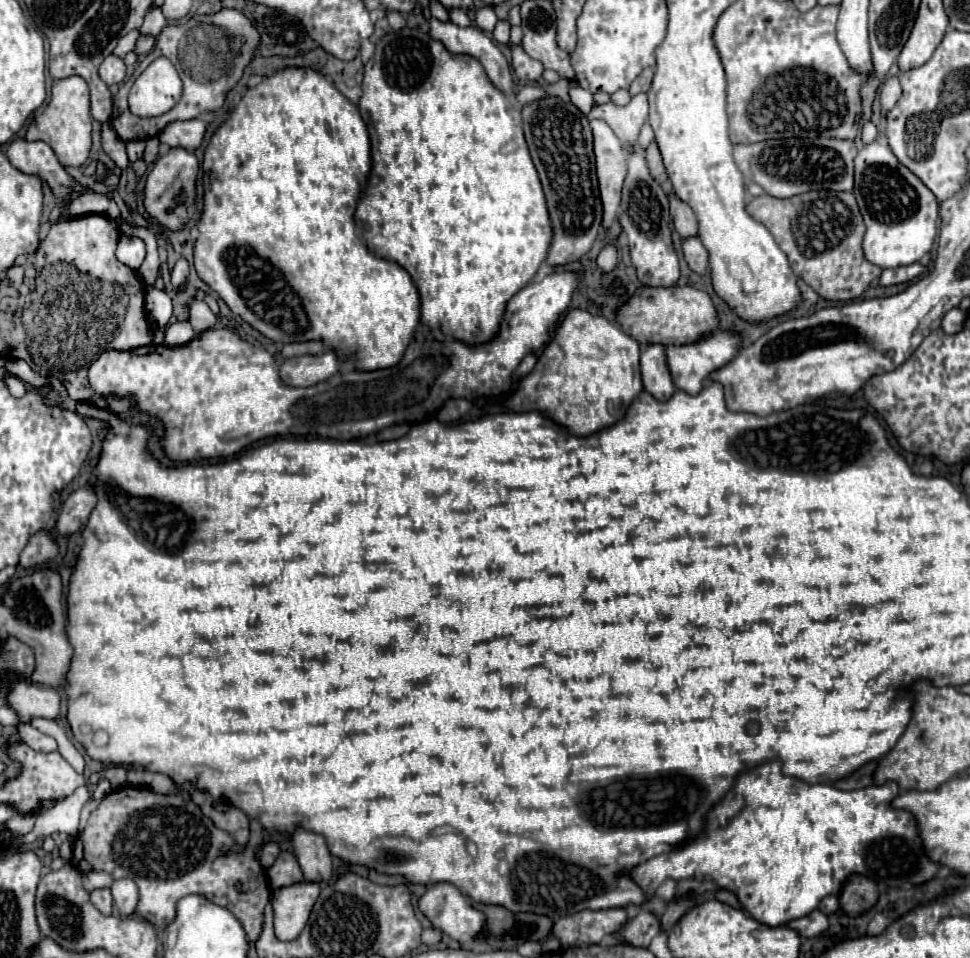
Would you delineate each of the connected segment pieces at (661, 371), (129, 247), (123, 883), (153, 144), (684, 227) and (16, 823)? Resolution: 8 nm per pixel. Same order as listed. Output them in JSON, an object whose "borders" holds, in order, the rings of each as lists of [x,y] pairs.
{"borders":[[[[653,344],[653,346],[647,346],[643,350],[641,376],[643,376],[645,390],[651,392],[657,400],[665,402],[673,396],[671,392],[675,392],[675,384],[671,390],[671,372],[667,366],[667,356],[665,356],[663,344]]],[[[121,234],[115,256],[119,258],[119,262],[123,262],[125,266],[137,270],[141,266],[141,262],[145,260],[145,244],[141,238],[137,236],[127,236]]],[[[121,878],[111,884],[113,902],[121,916],[129,916],[135,912],[135,906],[139,902],[139,888],[131,878]]],[[[157,136],[146,140],[145,162],[147,162],[147,164],[151,164],[151,162],[157,158],[157,154],[159,154],[159,145],[160,141]]],[[[669,192],[669,210],[675,230],[681,234],[681,238],[689,238],[697,234],[697,220],[693,210],[683,200],[679,200],[673,192]]],[[[21,814],[21,816],[15,816],[15,818],[7,820],[5,824],[7,824],[13,832],[17,832],[17,834],[27,834],[27,832],[31,832],[31,828],[33,828],[33,824],[35,824],[35,816],[33,816],[33,814]]]]}

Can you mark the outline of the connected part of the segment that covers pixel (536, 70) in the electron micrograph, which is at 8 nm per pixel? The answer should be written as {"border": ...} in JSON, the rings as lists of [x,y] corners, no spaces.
{"border":[[[513,46],[513,70],[517,78],[527,82],[537,82],[543,74],[543,64],[535,58],[531,58],[521,46]]]}

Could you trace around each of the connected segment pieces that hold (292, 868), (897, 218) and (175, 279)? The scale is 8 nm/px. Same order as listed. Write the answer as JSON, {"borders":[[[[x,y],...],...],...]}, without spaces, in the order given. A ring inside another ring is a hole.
{"borders":[[[[283,850],[283,852],[279,854],[279,858],[277,858],[277,860],[273,862],[273,866],[267,870],[267,876],[269,876],[269,886],[271,886],[273,890],[303,880],[303,872],[301,872],[295,856],[293,856],[291,852],[287,852],[287,850]]],[[[875,140],[859,150],[855,158],[855,190],[867,232],[863,238],[865,258],[881,268],[899,268],[919,262],[937,238],[939,200],[907,170],[883,140]]],[[[179,258],[177,264],[171,270],[171,282],[175,288],[181,288],[189,278],[189,262],[185,258]]]]}

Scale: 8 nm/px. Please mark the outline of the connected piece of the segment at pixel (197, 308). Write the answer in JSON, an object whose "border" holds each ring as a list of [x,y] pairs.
{"border":[[[191,302],[189,304],[189,322],[197,334],[211,330],[217,324],[217,316],[209,310],[205,302]]]}

